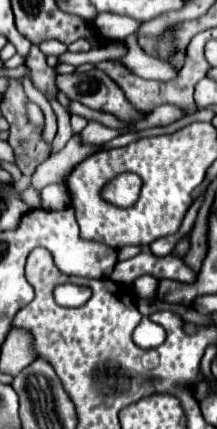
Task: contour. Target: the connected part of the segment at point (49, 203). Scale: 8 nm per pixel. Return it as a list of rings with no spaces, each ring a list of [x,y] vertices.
[[[48,185],[42,189],[42,207],[44,209],[66,209],[70,205],[68,189],[62,185]]]

